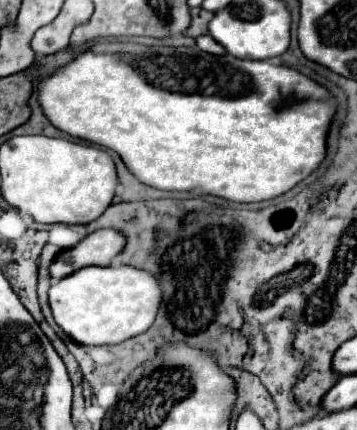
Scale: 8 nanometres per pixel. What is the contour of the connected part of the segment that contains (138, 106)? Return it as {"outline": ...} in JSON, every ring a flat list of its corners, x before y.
{"outline":[[96,43,90,51,78,55,70,65,66,65,54,77,46,79,40,85,40,105,46,117,54,123,54,127,62,129,68,135,82,137,116,151,126,163,126,167,146,185,164,191,200,191,202,195,214,195,236,203,258,203,280,197,292,187,296,187,302,179,312,175,326,157,326,137,330,131,332,117,338,109,336,97,324,85,286,65,272,65,268,61,244,61,232,55,206,55,188,47,170,49,162,45,146,47,138,43]]}

